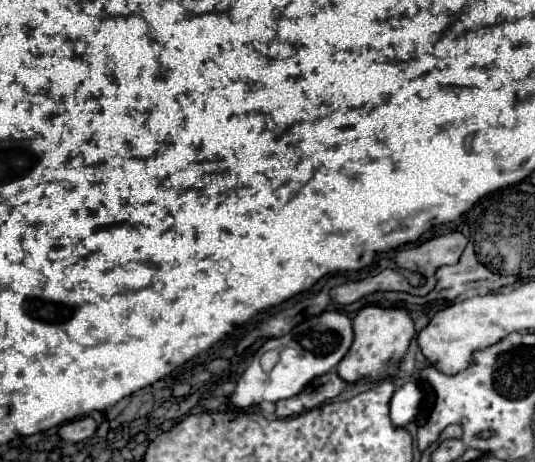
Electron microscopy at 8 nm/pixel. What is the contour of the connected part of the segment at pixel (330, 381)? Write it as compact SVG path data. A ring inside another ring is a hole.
M330 371L318 379L314 379L302 393L298 393L294 399L284 399L276 403L276 415L278 417L292 417L300 415L304 411L310 411L314 407L320 407L322 403L338 397L346 383L338 379L336 371Z

